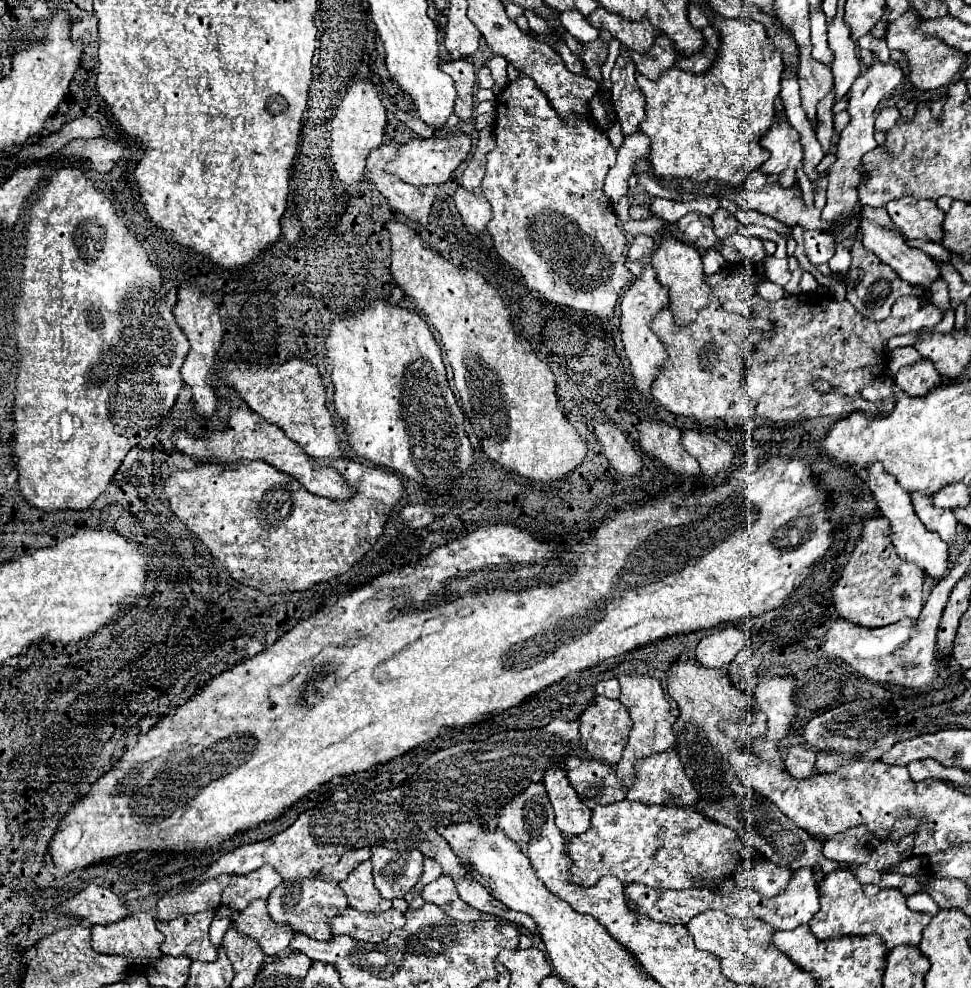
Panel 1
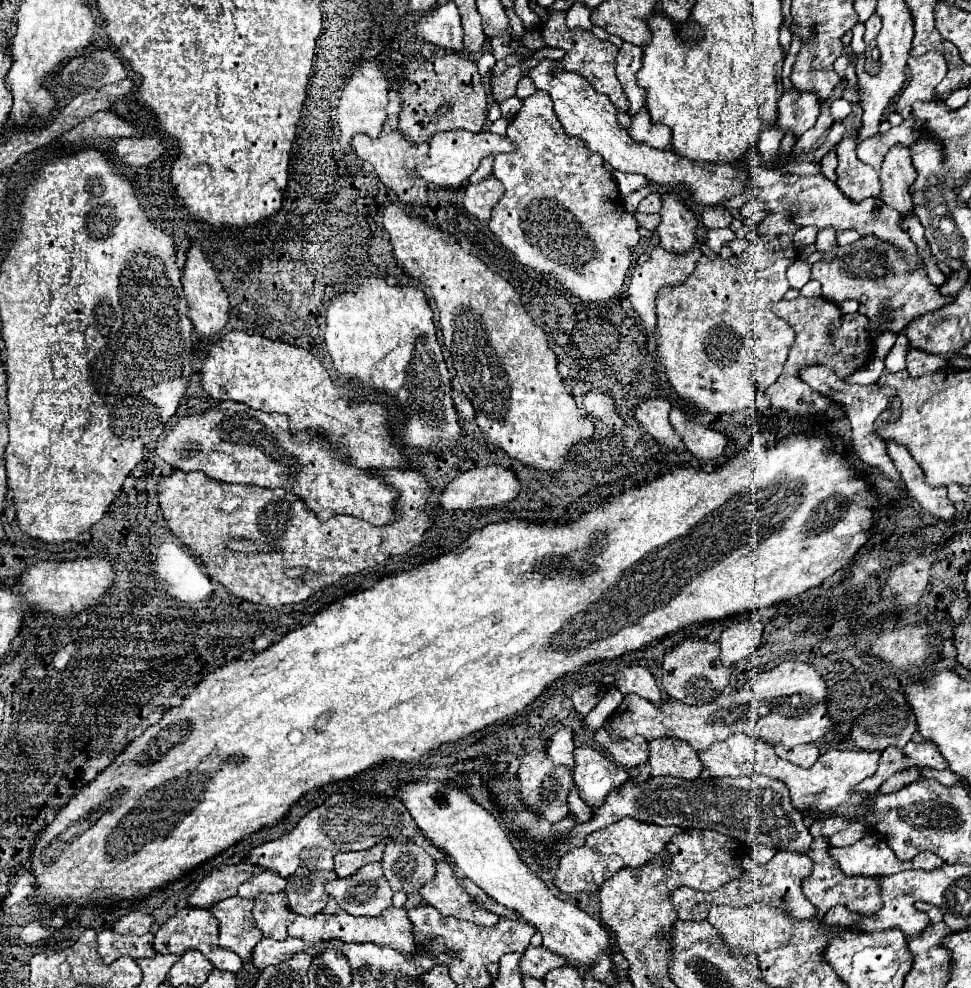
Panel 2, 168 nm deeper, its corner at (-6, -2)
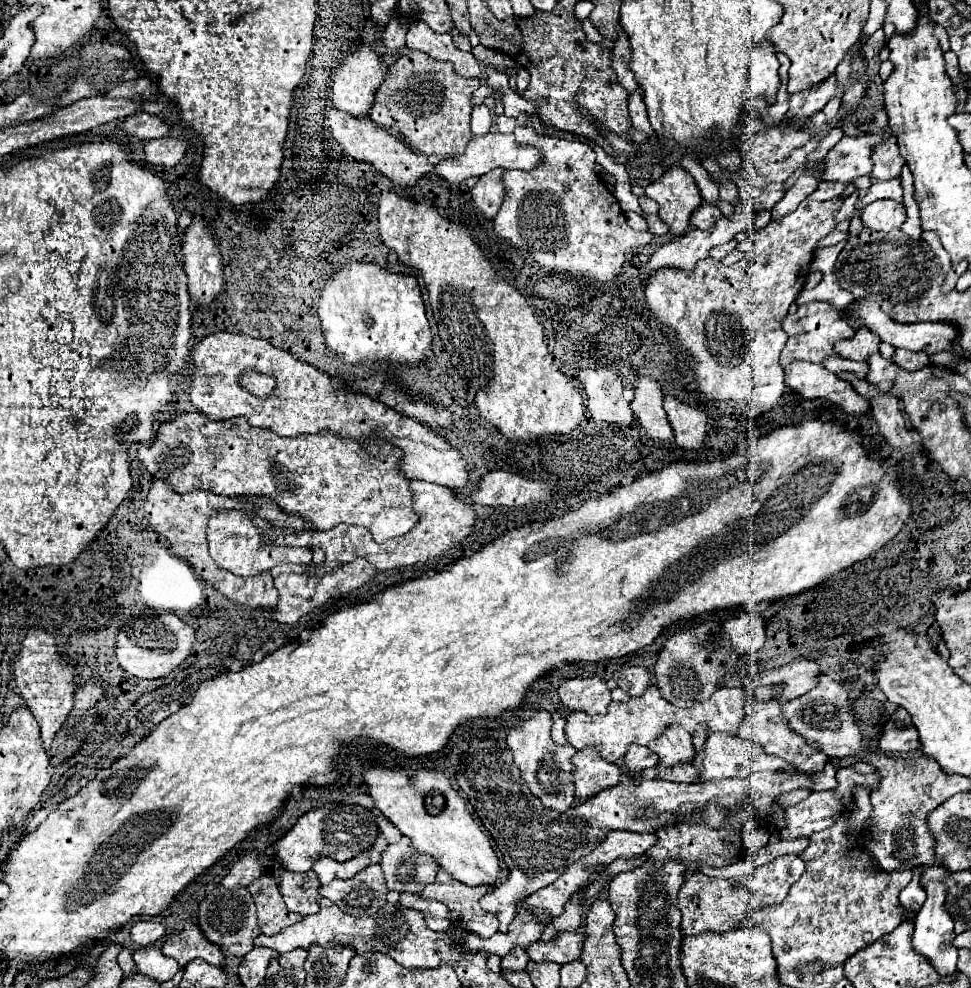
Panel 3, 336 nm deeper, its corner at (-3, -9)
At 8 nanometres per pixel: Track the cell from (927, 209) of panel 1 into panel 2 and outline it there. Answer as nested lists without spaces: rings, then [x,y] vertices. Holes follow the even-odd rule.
[[[895,146],[887,152],[881,170],[879,170],[881,182],[883,182],[883,196],[881,200],[887,206],[893,206],[899,214],[913,212],[913,202],[909,188],[913,186],[917,178],[917,172],[913,168],[911,154],[903,146]]]

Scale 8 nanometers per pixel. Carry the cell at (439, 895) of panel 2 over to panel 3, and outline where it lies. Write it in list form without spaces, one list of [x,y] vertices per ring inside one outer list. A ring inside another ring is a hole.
[[[438,871],[436,881],[424,887],[420,897],[444,903],[450,911],[452,925],[470,929],[482,937],[492,937],[498,931],[498,919],[482,911],[478,905],[478,899],[490,889],[492,887],[484,887],[484,885],[468,887],[446,875],[444,871]]]

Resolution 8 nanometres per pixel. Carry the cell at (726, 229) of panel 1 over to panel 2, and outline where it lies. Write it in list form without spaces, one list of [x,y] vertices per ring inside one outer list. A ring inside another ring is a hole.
[[[717,204],[717,206],[705,208],[701,212],[701,220],[703,220],[705,228],[711,230],[711,228],[725,228],[725,226],[729,226],[731,220],[733,220],[733,216],[731,216],[731,212],[725,206]]]

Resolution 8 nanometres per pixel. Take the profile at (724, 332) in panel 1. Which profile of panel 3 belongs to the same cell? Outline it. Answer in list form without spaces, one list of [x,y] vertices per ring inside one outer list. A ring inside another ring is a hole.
[[[804,199],[796,211],[786,217],[770,221],[770,225],[754,233],[754,251],[734,265],[722,265],[720,261],[706,257],[696,263],[694,271],[658,271],[644,287],[650,311],[662,321],[664,327],[674,331],[682,349],[686,349],[686,361],[690,373],[698,383],[698,391],[714,401],[730,401],[734,405],[748,403],[758,409],[772,409],[784,393],[784,369],[778,363],[778,355],[784,349],[788,335],[782,329],[782,319],[788,307],[802,291],[808,275],[810,261],[816,251],[816,243],[834,229],[834,215],[842,201],[810,201]]]

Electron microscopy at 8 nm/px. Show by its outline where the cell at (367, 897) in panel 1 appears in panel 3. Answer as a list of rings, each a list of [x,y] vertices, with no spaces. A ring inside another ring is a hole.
[[[372,865],[348,881],[334,879],[332,883],[322,885],[320,895],[336,903],[338,909],[348,915],[370,917],[376,915],[382,905],[386,905],[388,887],[380,865]]]

